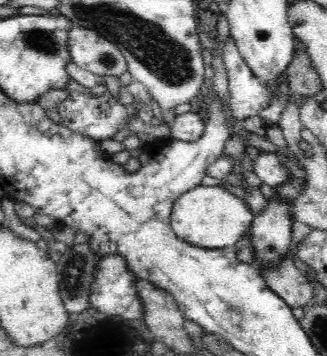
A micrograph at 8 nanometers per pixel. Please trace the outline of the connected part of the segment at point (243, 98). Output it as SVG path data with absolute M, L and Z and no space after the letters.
M232 36L223 44L221 56L227 70L229 110L233 118L242 121L266 109L272 102L271 90L251 73Z

